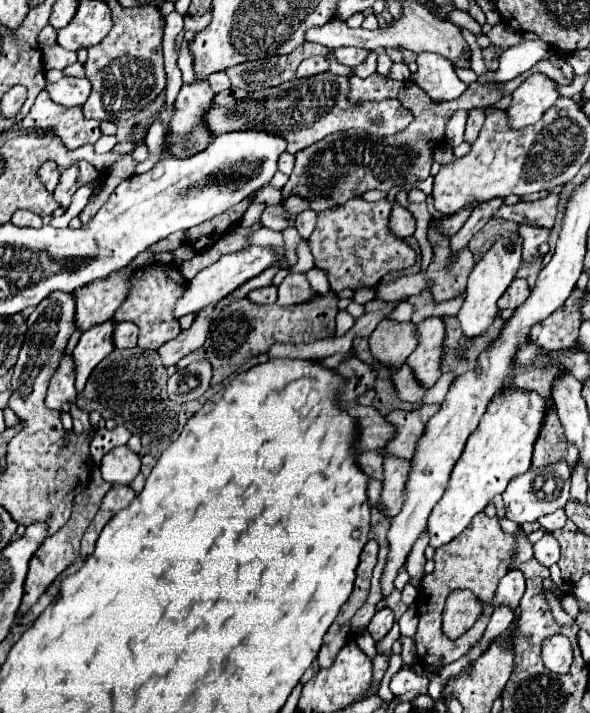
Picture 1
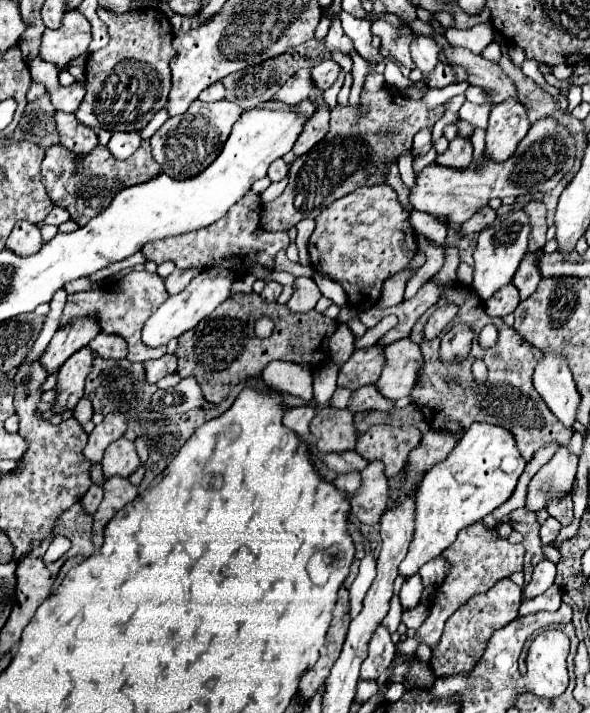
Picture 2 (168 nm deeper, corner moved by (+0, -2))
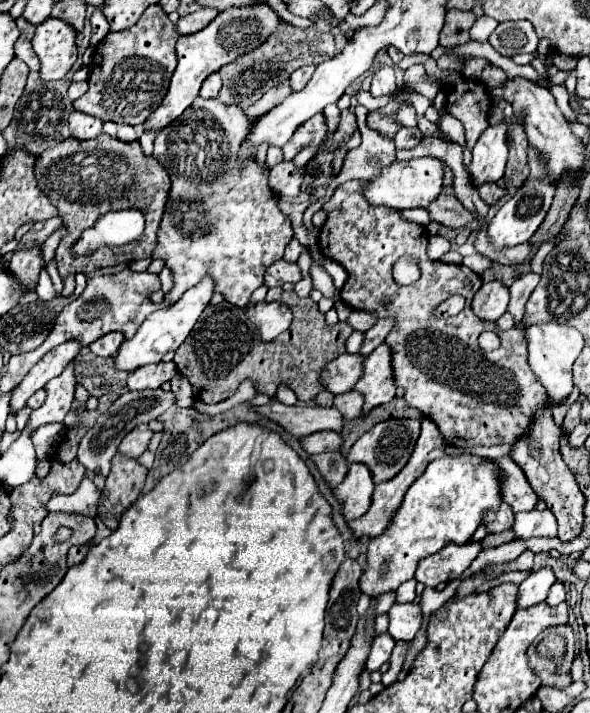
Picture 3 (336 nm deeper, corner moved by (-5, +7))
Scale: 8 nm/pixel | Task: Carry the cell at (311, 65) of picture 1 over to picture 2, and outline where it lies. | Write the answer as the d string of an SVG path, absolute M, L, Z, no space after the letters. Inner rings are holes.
M305 67L305 69L299 69L281 89L279 93L273 97L277 101L283 101L283 103L289 103L289 105L295 105L299 101L303 101L305 97L315 97L319 93L317 85L311 83L311 69Z

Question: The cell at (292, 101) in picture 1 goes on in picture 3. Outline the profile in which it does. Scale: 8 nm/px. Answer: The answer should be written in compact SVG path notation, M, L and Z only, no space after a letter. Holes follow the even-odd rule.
M316 114L310 120L306 120L304 124L300 124L300 128L294 132L292 140L288 140L288 144L282 146L284 160L292 160L306 146L318 146L324 140L324 136L326 136L324 114Z

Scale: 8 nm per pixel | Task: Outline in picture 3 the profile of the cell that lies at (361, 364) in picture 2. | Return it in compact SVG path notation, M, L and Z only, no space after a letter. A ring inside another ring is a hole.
M342 354L328 362L320 372L322 386L332 394L344 394L352 390L352 384L360 378L364 358L358 354Z

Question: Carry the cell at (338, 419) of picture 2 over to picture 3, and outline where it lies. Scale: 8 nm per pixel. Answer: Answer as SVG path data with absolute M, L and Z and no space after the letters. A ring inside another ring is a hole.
M272 400L270 404L256 408L256 412L280 424L294 438L302 438L320 430L342 432L342 424L344 424L342 414L336 408L320 408L316 404L284 406L278 400Z

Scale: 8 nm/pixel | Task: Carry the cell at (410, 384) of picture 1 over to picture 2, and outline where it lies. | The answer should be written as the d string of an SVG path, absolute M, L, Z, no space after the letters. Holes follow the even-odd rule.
M365 385L357 391L353 391L353 397L351 397L351 403L349 403L347 409L357 413L357 411L365 411L365 409L389 411L393 407L395 407L395 403L389 401L387 397L383 397L375 385Z

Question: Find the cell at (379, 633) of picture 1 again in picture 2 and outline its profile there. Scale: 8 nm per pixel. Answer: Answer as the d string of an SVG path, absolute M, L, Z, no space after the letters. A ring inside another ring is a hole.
M379 625L369 641L369 655L361 665L361 679L379 679L395 659L395 645L391 633Z

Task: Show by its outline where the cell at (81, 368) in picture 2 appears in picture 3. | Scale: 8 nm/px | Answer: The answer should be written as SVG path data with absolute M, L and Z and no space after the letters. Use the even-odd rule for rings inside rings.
M70 362L66 366L66 370L56 380L48 382L48 388L46 388L48 398L46 398L46 402L38 410L34 410L30 420L28 420L30 436L40 426L64 420L64 416L68 414L70 404L74 400L74 386L76 386L76 376L74 376L74 364Z

